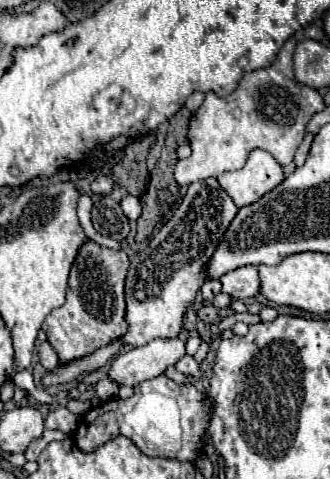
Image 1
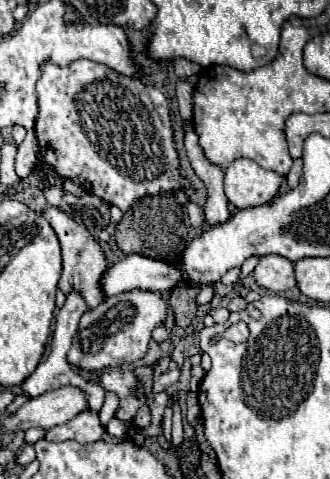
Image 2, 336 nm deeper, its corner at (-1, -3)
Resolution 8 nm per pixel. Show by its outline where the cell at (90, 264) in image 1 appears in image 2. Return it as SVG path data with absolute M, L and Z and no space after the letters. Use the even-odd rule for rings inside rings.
M47 207L45 211L41 211L41 215L49 221L49 225L53 227L53 231L57 233L57 239L61 243L63 273L59 279L59 289L63 293L67 293L67 291L71 291L71 287L79 287L79 291L83 291L83 297L87 299L89 309L97 307L105 299L103 291L99 291L99 275L103 275L103 271L107 269L105 253L97 245L97 241L89 235L89 231L85 227L77 225L65 211L61 211L57 207Z

